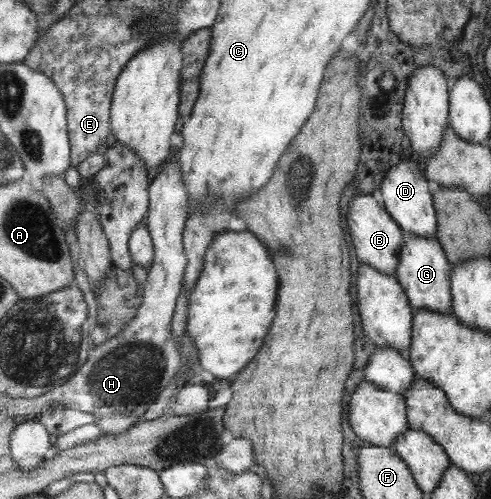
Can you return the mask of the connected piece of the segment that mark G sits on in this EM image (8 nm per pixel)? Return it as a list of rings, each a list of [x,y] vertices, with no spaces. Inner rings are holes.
[[[404,233],[404,246],[401,246],[400,266],[397,266],[396,279],[409,297],[414,309],[427,309],[441,314],[452,314],[451,265],[445,256],[443,246],[436,237],[420,237]]]

